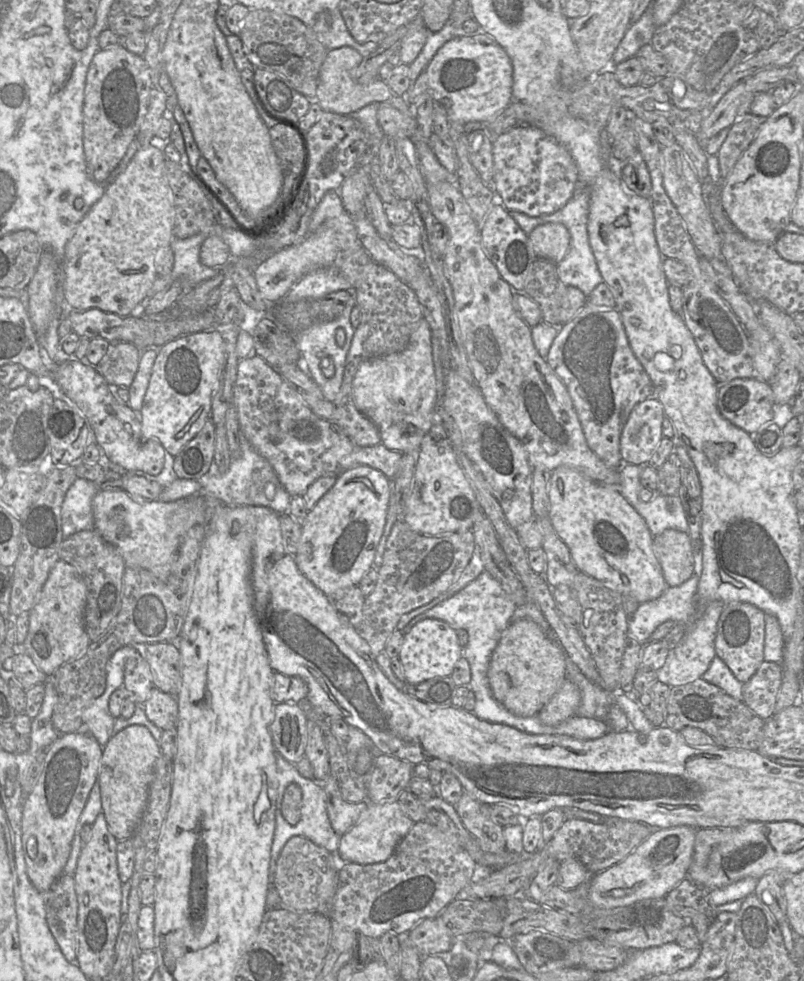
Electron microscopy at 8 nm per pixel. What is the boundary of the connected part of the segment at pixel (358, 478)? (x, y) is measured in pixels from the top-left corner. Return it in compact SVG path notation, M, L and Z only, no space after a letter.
M358 465L340 474L329 491L308 511L301 524L301 538L294 559L299 570L326 596L342 588L357 586L373 566L386 523L391 488L391 480L383 472L367 465Z

